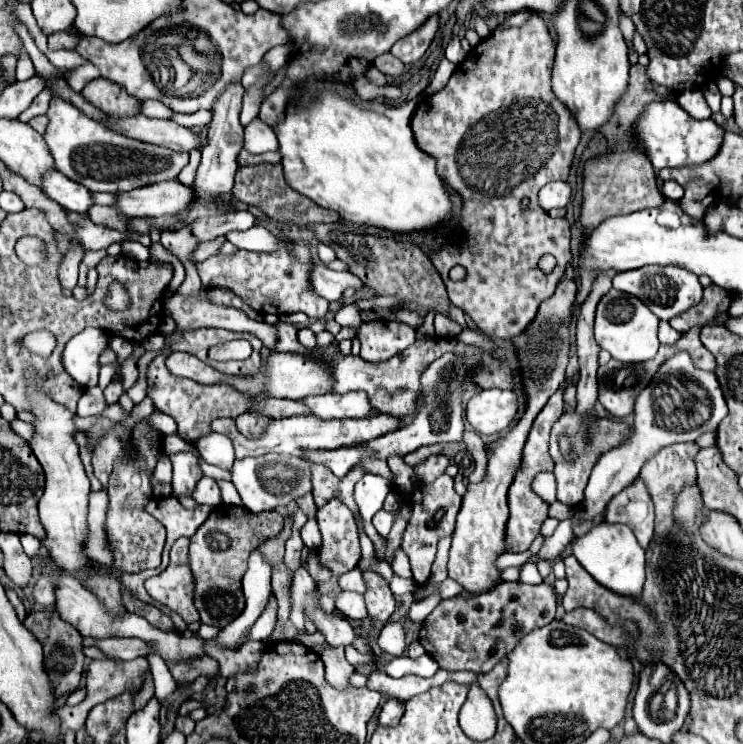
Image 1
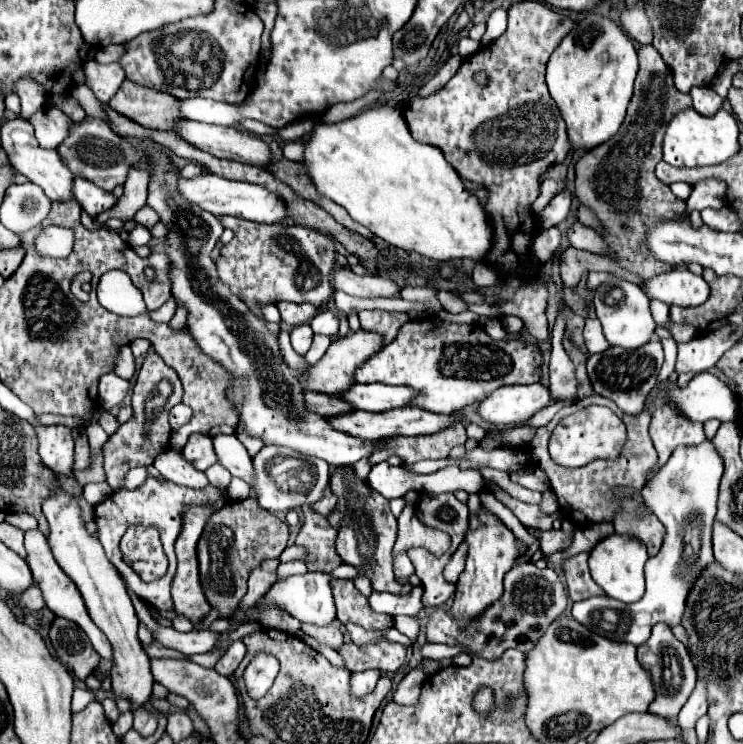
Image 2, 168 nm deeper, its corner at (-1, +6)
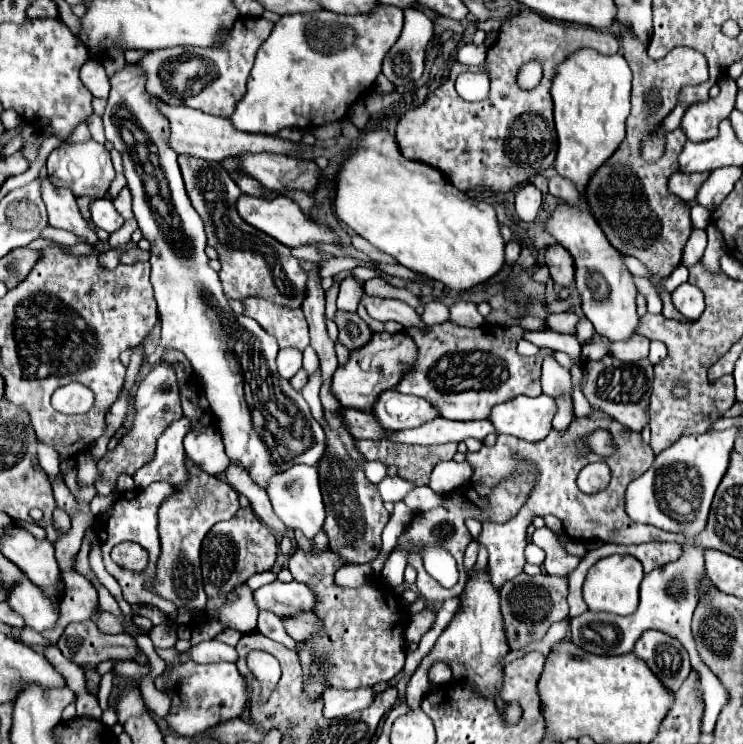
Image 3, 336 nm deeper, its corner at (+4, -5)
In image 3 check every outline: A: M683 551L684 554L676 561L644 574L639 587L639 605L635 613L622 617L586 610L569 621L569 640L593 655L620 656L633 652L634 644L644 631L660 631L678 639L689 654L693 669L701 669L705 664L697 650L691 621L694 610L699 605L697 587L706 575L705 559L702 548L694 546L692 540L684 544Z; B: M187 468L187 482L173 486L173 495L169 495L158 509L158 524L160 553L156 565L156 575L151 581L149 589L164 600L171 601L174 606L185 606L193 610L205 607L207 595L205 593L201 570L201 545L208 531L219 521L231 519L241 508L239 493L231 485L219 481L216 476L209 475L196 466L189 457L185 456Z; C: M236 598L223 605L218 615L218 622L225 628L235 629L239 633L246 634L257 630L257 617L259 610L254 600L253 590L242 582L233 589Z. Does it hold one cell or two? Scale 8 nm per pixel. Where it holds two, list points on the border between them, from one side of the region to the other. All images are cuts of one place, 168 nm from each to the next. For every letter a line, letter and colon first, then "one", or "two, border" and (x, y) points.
A: one
B: one
C: one

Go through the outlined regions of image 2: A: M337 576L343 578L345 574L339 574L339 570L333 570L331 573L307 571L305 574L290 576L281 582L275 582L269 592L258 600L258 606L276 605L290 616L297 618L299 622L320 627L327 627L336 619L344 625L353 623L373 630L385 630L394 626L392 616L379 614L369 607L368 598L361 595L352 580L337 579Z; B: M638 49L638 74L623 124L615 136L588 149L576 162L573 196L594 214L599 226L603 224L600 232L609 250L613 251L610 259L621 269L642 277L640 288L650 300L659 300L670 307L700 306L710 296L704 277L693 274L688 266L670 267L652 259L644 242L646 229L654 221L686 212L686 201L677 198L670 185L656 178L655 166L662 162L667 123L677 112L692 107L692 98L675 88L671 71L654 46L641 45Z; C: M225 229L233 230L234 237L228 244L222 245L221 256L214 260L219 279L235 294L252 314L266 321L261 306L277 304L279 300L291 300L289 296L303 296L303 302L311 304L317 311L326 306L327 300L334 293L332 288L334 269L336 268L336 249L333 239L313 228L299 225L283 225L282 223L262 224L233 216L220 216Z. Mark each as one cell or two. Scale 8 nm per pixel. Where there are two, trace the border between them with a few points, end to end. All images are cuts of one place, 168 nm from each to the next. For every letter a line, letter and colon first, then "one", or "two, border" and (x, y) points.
A: two, border (336, 579), (334, 578), (329, 584), (337, 618)
B: two, border (672, 268), (657, 273), (642, 279)
C: one

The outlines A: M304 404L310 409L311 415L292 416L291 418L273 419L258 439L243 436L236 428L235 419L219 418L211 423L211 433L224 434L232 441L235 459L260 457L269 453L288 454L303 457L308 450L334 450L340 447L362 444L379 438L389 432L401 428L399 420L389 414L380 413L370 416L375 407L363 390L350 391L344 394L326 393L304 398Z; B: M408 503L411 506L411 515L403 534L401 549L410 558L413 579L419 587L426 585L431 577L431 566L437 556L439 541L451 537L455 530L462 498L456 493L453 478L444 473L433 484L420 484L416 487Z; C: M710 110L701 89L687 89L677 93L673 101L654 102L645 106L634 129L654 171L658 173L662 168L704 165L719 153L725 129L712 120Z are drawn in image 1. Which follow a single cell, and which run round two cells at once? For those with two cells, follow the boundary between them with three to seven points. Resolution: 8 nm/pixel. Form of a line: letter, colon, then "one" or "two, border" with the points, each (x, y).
A: two, border (311, 415), (321, 419), (366, 417)
B: one
C: two, border (675, 98), (677, 103), (693, 117), (698, 119), (710, 118)

